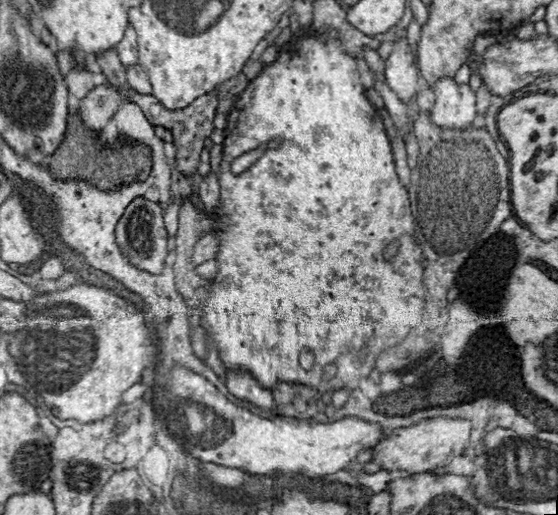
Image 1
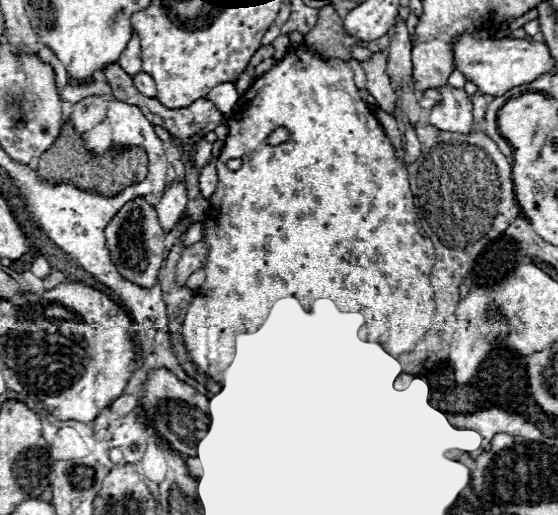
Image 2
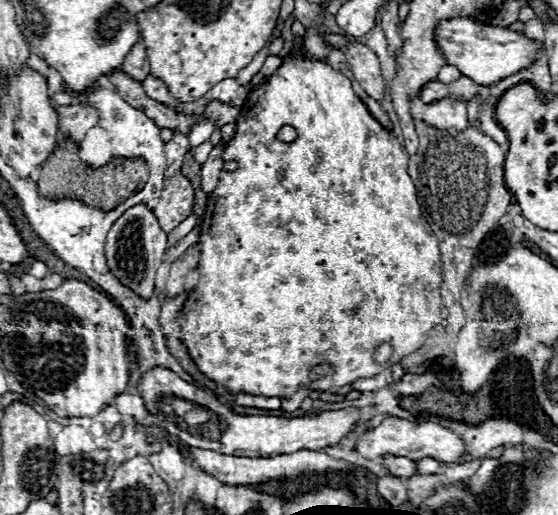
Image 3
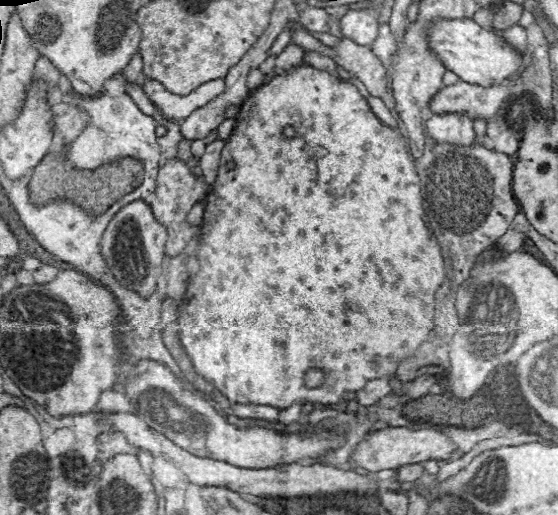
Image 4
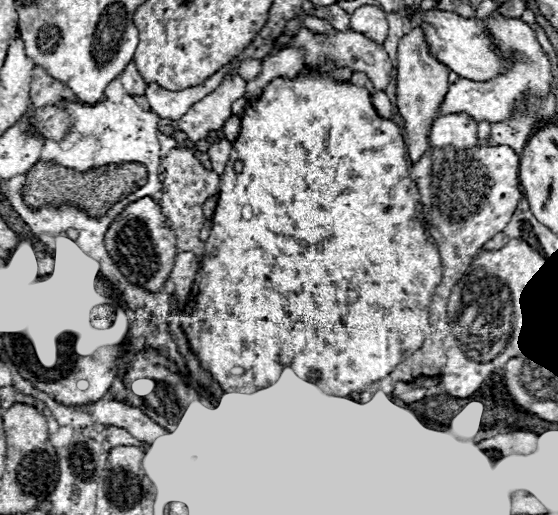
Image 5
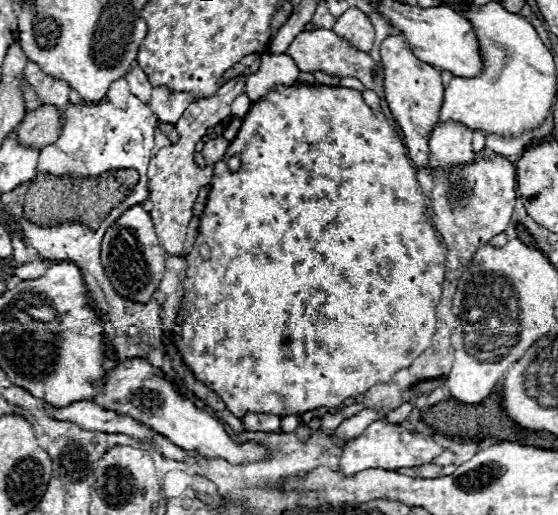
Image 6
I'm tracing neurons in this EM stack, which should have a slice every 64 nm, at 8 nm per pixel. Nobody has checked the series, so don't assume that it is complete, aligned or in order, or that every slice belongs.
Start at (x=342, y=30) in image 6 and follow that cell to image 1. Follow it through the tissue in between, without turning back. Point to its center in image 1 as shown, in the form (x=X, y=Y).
(x=375, y=15)

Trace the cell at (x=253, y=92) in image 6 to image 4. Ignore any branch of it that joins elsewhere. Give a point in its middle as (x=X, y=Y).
(x=293, y=56)

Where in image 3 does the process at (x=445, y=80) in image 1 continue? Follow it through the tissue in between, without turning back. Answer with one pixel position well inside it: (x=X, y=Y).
(x=447, y=114)

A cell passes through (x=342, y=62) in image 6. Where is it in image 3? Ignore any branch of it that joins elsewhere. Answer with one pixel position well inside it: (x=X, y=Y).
(x=365, y=62)

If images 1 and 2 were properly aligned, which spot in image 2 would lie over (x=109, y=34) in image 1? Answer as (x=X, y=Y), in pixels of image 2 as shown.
(x=111, y=42)

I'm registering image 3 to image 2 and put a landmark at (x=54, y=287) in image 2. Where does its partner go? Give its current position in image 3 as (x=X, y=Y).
(x=55, y=291)

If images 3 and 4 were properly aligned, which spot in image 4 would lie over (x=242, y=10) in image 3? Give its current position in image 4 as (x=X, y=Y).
(x=232, y=11)

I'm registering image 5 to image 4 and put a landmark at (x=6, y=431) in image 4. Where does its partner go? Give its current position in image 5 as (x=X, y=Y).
(x=15, y=425)

